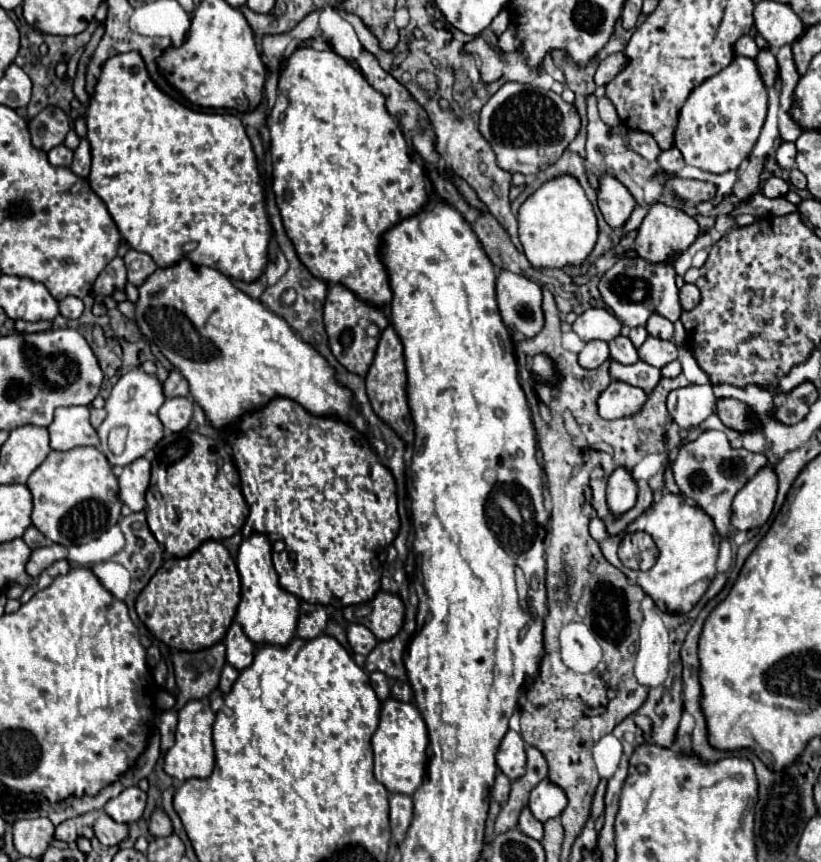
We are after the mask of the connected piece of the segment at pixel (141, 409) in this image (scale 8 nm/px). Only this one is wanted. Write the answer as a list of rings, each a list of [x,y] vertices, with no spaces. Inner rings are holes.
[[[136,367],[132,371],[128,371],[126,375],[122,375],[118,379],[118,383],[112,387],[110,397],[106,399],[106,419],[102,421],[102,425],[98,427],[98,437],[100,437],[100,451],[106,455],[106,459],[110,461],[110,465],[130,465],[136,459],[144,457],[150,449],[156,447],[156,443],[162,439],[162,423],[158,419],[158,409],[164,403],[164,393],[162,393],[162,383],[156,379],[156,375],[146,375],[142,371],[142,367]],[[132,391],[132,397],[130,397]],[[118,425],[126,425],[128,427],[128,439],[126,439],[126,449],[122,455],[114,455],[108,445],[106,445],[106,437],[108,431],[112,427]]]

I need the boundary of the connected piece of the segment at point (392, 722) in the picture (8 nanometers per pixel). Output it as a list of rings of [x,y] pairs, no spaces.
[[[388,697],[382,703],[380,725],[372,735],[374,749],[374,775],[390,793],[412,795],[426,775],[426,747],[428,747],[428,731],[426,723],[416,711],[414,703],[402,703],[398,699]]]

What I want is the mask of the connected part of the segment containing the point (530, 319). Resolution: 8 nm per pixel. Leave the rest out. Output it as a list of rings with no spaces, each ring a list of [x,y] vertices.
[[[502,269],[496,279],[496,295],[498,295],[498,307],[502,313],[502,319],[510,329],[520,331],[524,337],[534,337],[542,329],[542,325],[544,325],[542,307],[540,307],[542,291],[534,281],[522,277],[522,275],[516,275],[508,269]]]

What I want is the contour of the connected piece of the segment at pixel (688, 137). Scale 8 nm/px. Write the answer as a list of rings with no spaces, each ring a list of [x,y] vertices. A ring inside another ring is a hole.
[[[740,55],[734,61],[698,85],[680,109],[678,127],[674,133],[674,145],[684,155],[686,165],[698,167],[710,173],[736,171],[746,161],[758,141],[767,115],[768,95],[758,67],[752,59]]]

